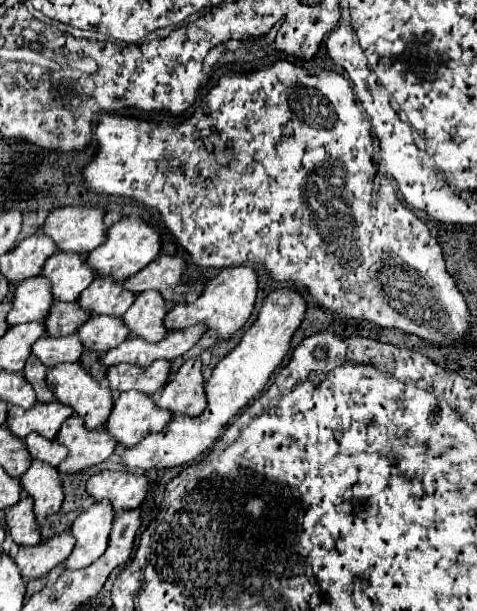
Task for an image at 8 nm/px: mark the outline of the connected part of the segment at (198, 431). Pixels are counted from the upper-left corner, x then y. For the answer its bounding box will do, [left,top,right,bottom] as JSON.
[123,289,305,471]

